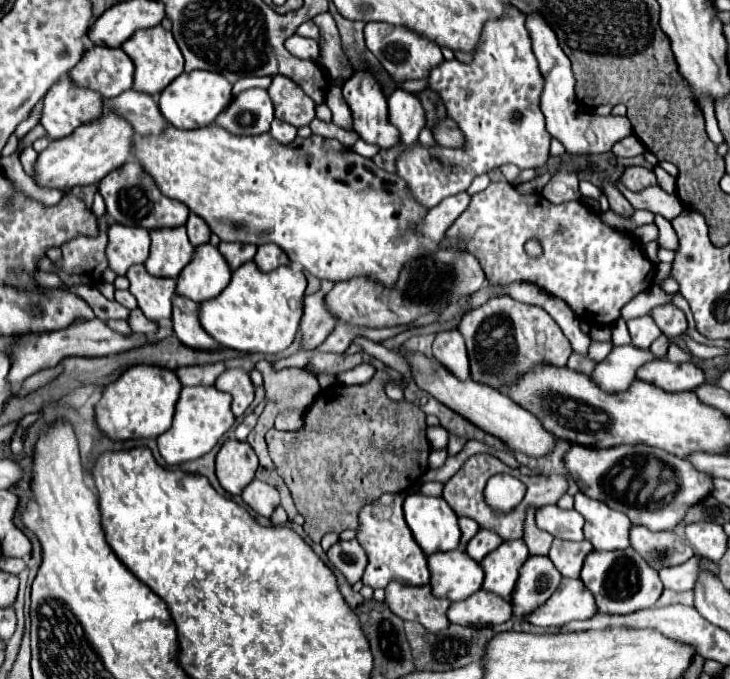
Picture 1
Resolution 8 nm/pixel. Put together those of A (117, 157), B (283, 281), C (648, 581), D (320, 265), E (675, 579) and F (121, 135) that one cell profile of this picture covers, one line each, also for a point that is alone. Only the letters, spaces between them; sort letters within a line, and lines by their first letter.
A F
B
C
D
E

